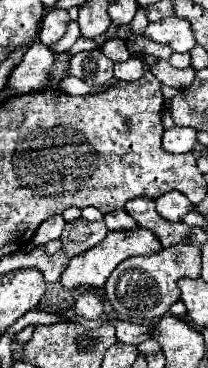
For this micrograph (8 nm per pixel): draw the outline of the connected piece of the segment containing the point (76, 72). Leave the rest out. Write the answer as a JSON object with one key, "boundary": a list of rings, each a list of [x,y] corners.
{"boundary":[[[92,49],[92,51],[82,51],[70,57],[66,75],[78,77],[92,85],[100,85],[112,79],[112,67],[114,63],[100,49]]]}

